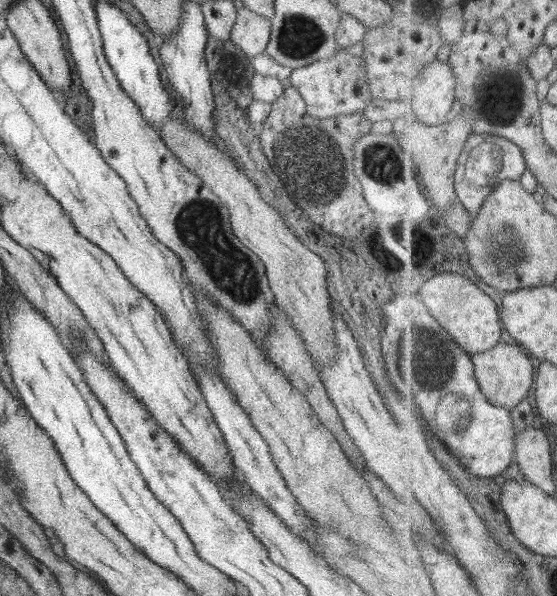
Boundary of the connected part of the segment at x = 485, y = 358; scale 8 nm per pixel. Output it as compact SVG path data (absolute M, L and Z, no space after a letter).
M520 343L517 346L501 344L489 352L475 353L473 358L477 362L477 374L483 390L497 406L506 406L510 409L519 406L529 396L537 382L537 368L529 356L529 350Z

